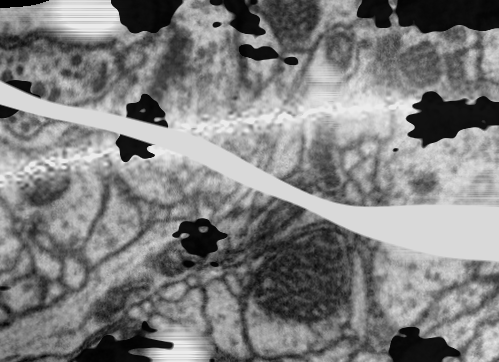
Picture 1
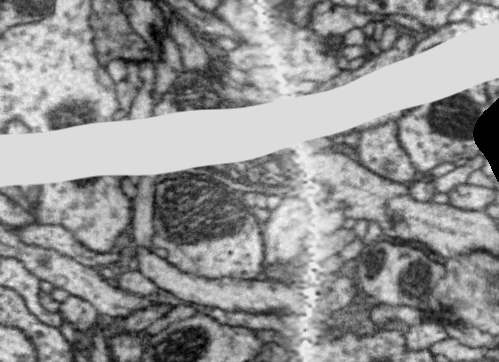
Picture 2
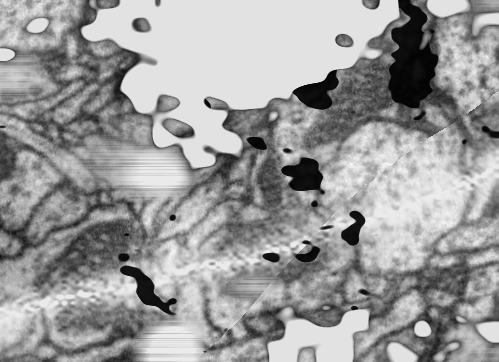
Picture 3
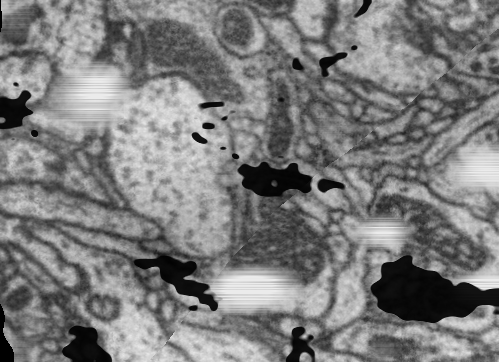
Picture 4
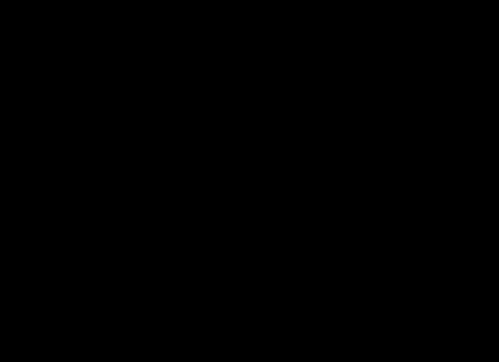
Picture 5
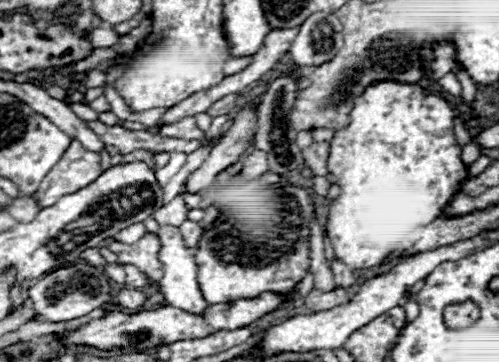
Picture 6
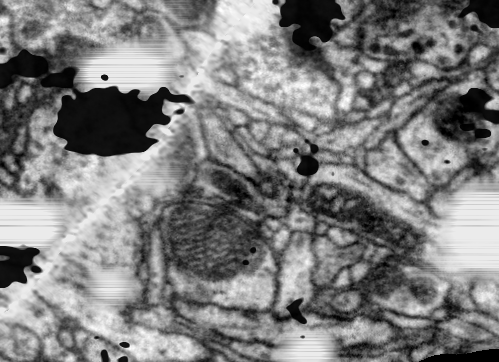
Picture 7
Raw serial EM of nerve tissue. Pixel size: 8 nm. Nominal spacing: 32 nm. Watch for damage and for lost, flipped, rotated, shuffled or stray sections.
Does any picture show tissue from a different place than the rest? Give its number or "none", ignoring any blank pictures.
none

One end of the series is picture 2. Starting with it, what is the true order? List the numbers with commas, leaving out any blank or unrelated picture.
2, 1, 7, 6, 4, 3

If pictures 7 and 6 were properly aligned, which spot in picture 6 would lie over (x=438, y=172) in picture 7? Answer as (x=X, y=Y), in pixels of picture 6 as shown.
(x=28, y=178)

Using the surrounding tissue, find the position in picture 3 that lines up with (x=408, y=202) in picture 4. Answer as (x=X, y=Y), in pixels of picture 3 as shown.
(x=109, y=225)

